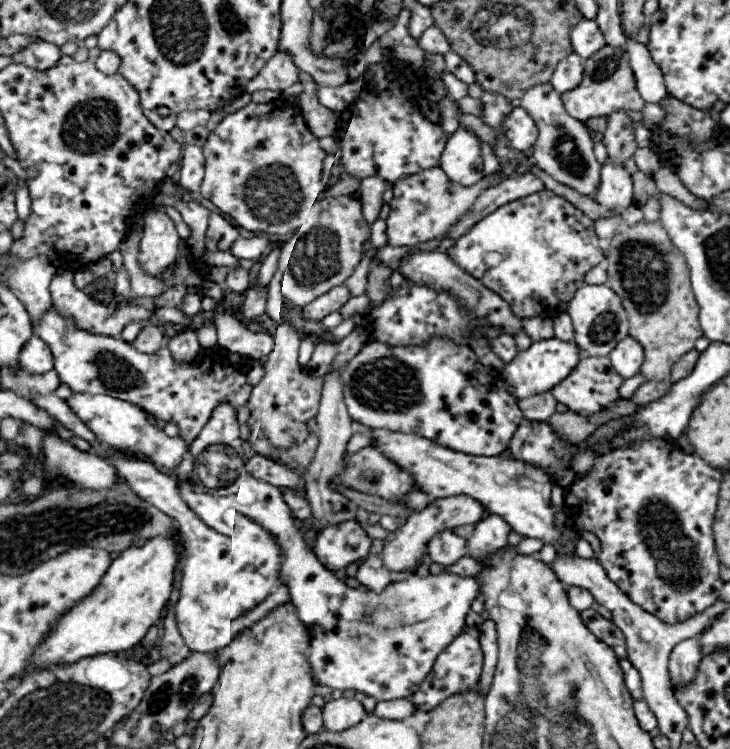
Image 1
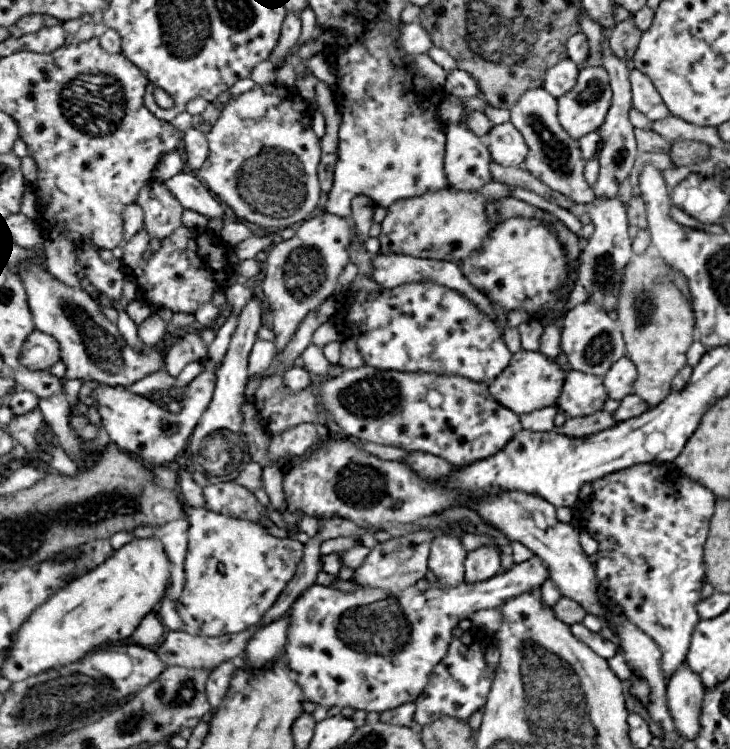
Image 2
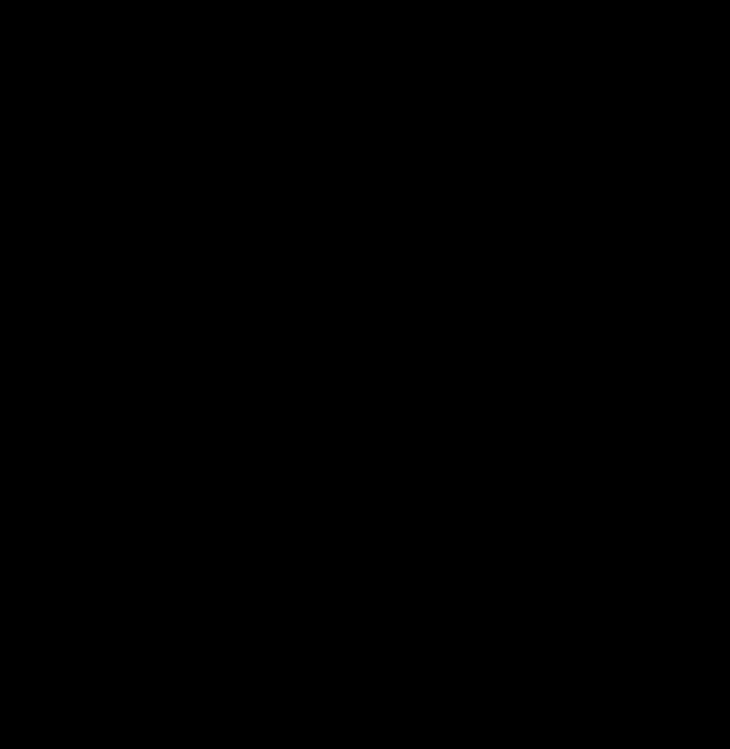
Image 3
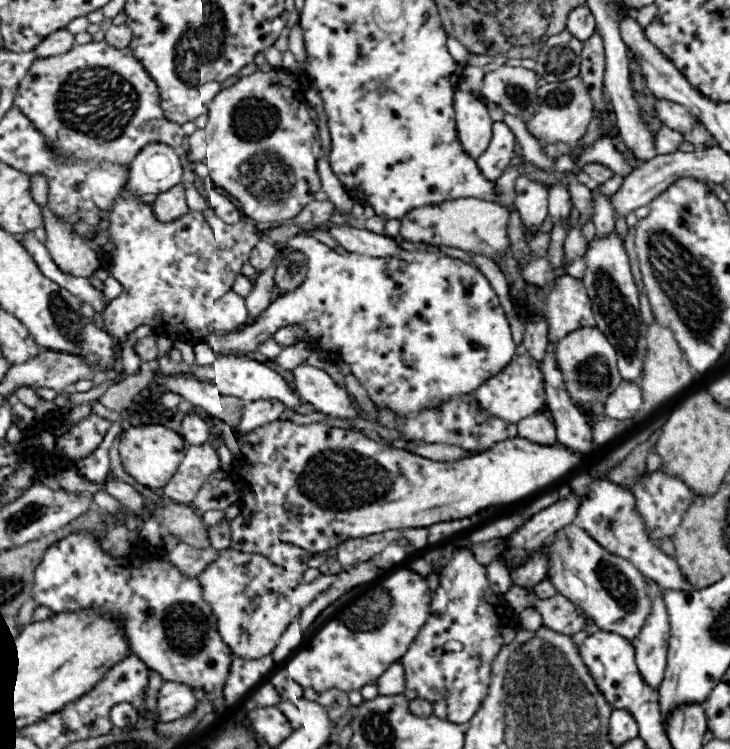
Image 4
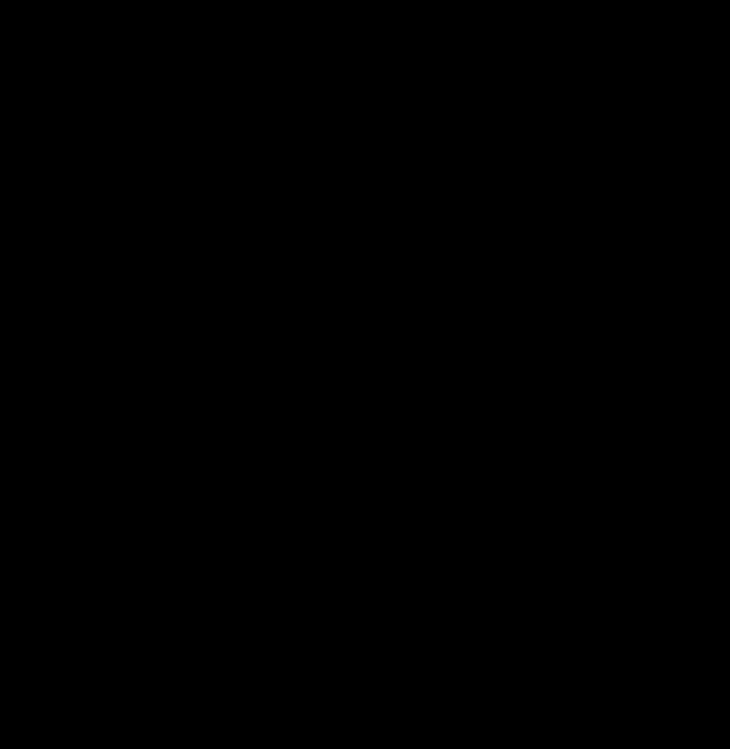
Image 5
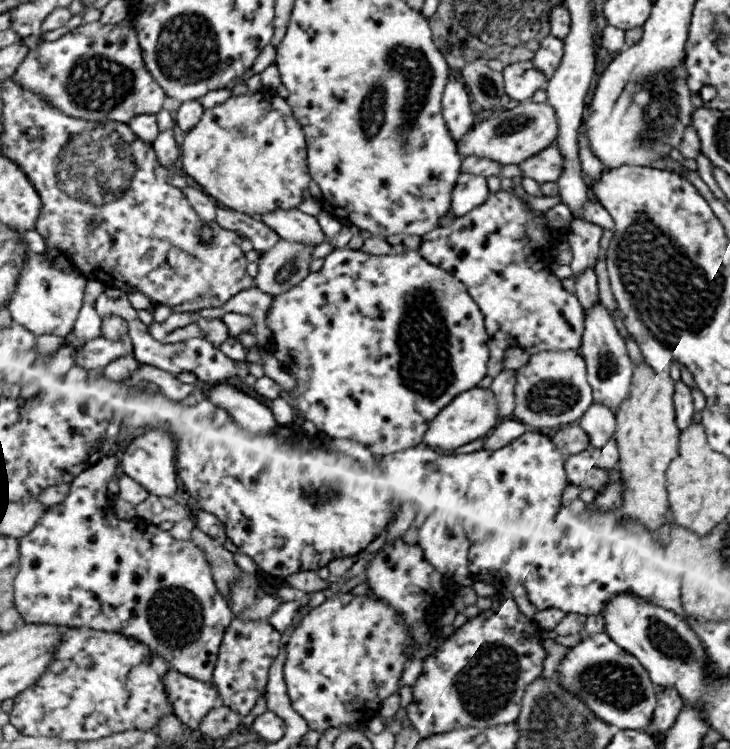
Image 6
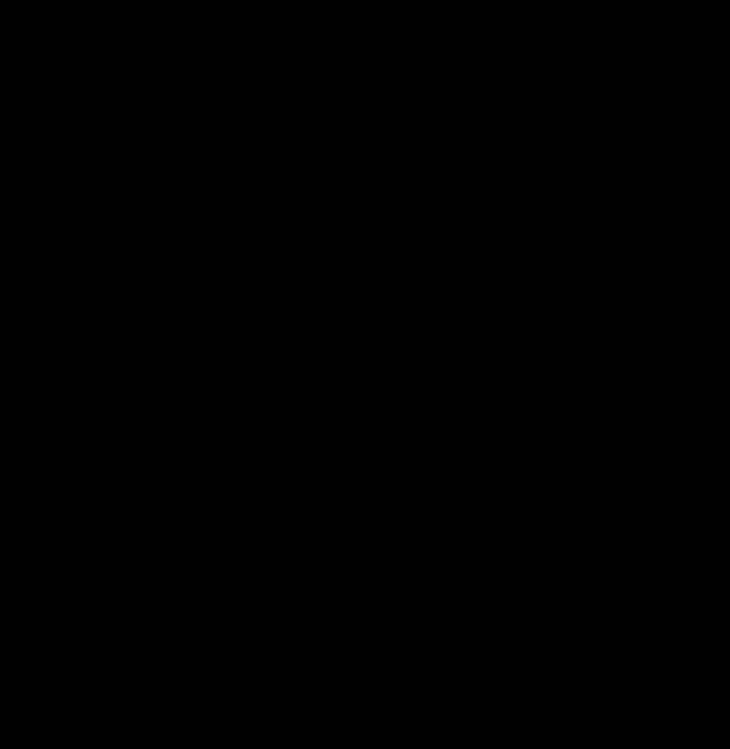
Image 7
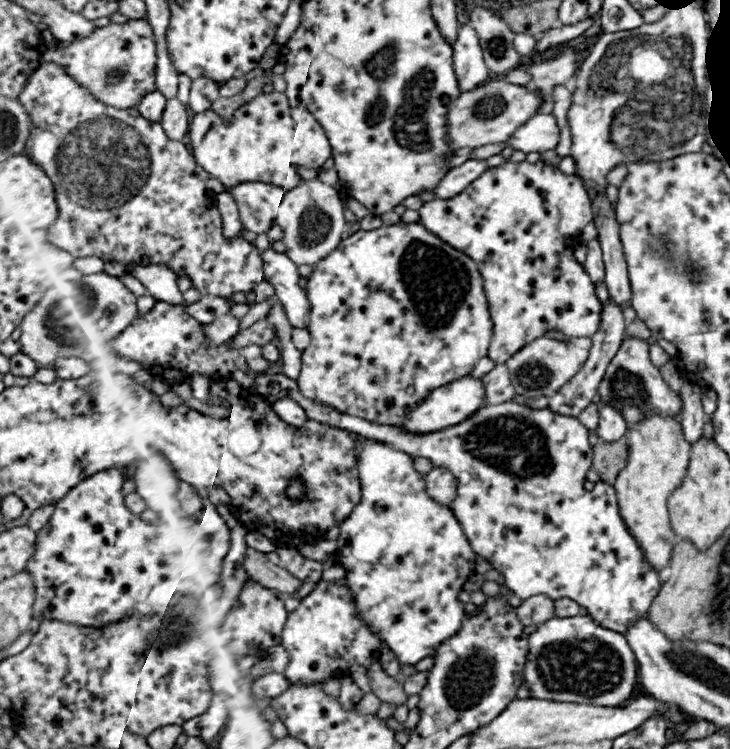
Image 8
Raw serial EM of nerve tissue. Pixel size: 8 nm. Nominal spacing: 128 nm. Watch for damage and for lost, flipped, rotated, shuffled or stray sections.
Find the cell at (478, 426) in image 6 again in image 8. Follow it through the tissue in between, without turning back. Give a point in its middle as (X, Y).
(462, 399)

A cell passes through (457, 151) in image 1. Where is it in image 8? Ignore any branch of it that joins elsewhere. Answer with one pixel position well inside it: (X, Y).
(470, 62)

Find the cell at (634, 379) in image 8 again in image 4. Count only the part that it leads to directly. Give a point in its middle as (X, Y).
(615, 297)

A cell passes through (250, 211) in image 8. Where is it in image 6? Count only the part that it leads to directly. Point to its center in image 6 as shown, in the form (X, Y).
(293, 226)

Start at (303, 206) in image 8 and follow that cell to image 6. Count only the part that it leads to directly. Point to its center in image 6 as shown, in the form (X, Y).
(282, 269)

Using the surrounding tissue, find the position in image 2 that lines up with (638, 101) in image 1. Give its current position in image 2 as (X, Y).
(635, 114)

